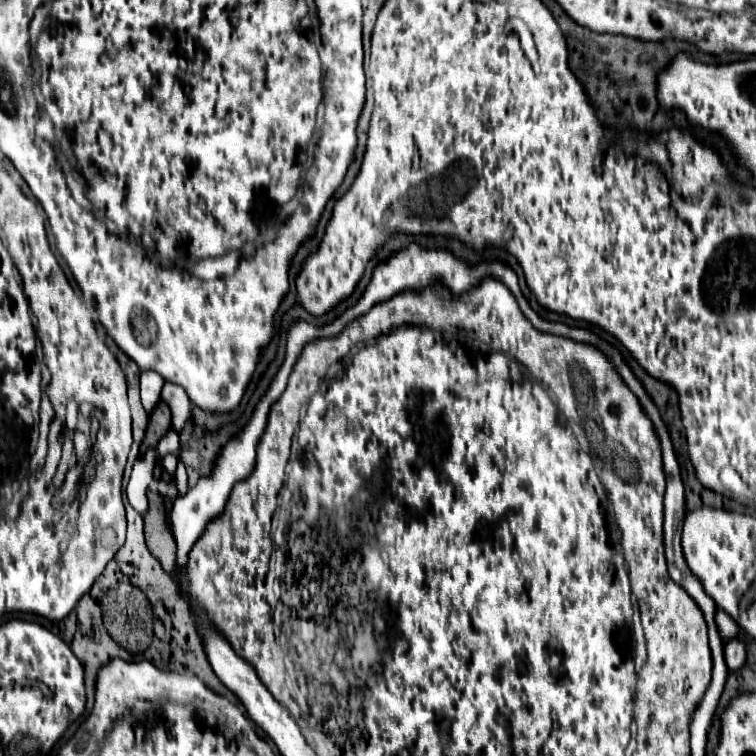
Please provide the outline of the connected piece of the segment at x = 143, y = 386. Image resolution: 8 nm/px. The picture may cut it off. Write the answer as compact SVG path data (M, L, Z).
M142 371L142 375L140 375L140 393L142 393L142 405L148 413L160 401L162 385L164 385L164 379L156 371Z

